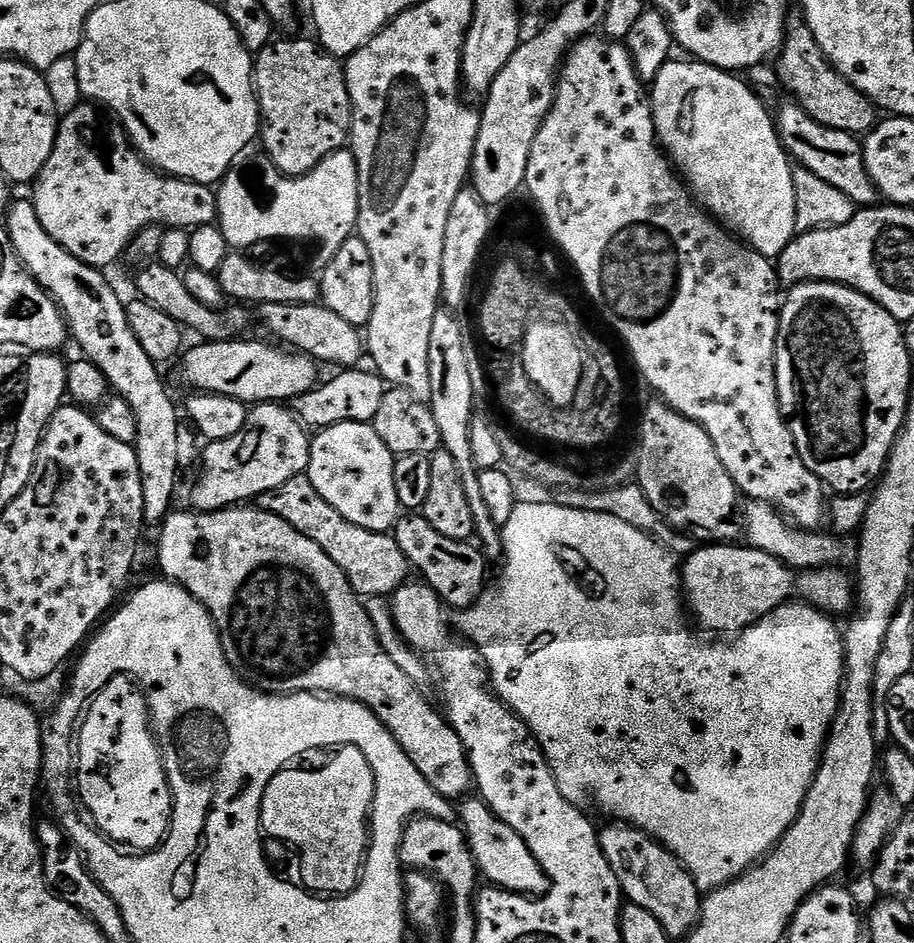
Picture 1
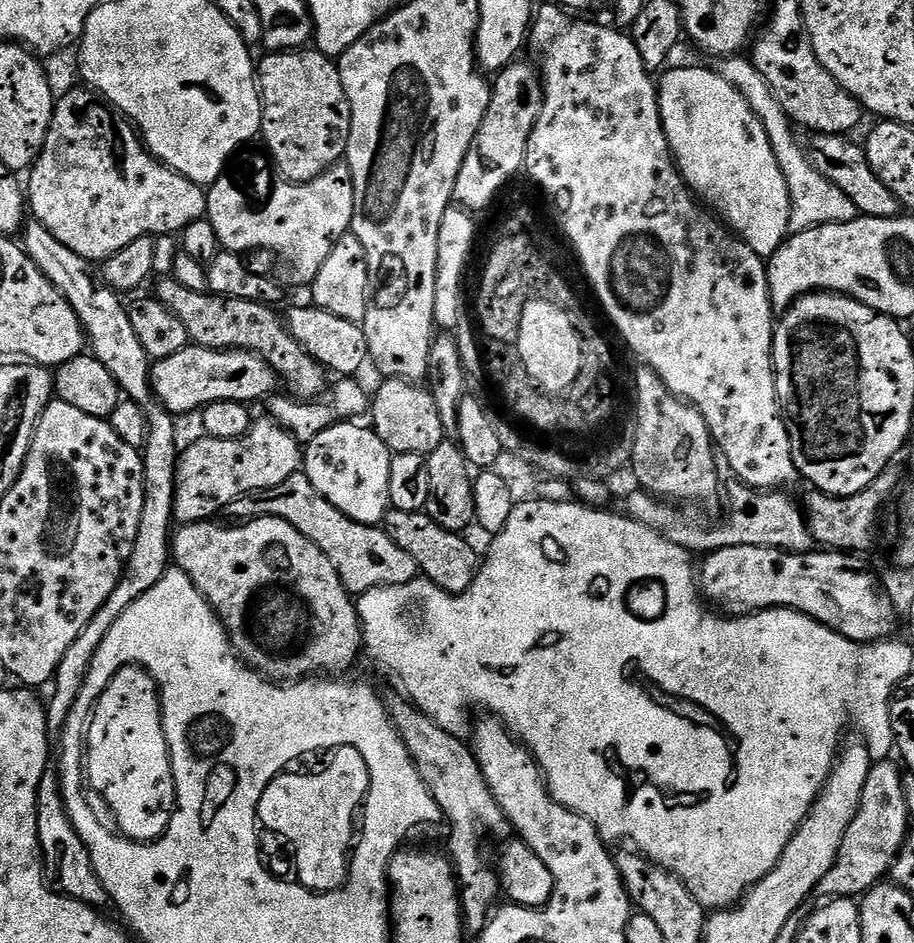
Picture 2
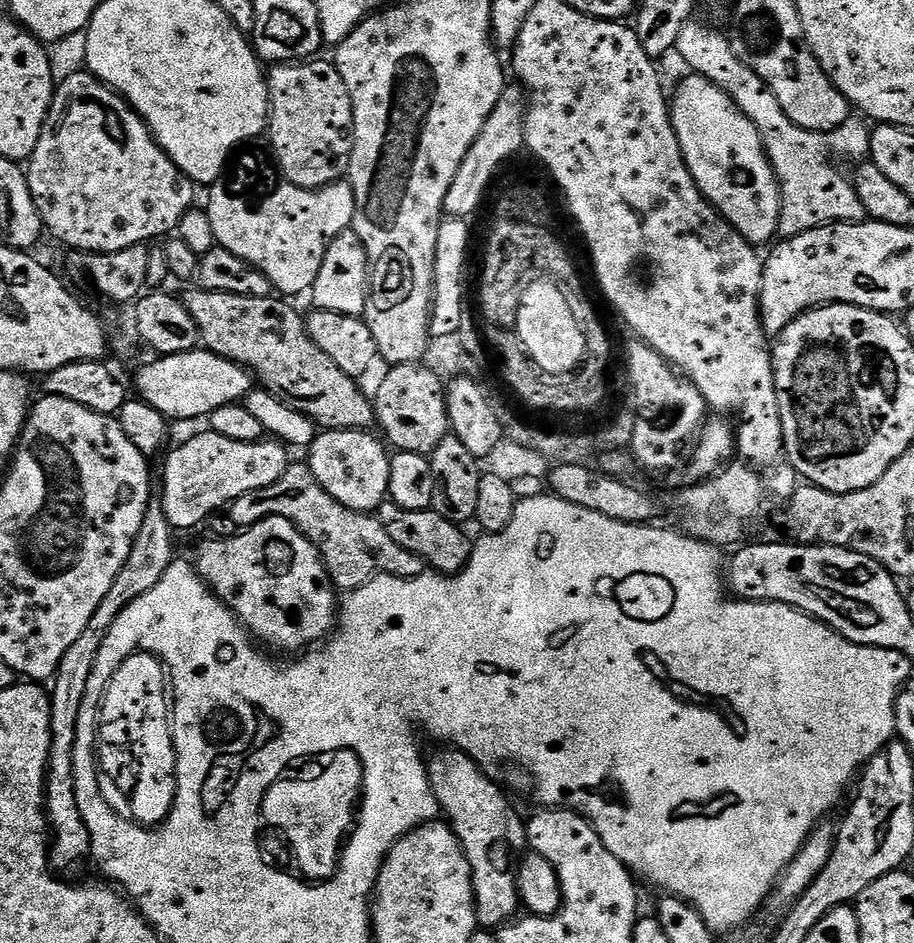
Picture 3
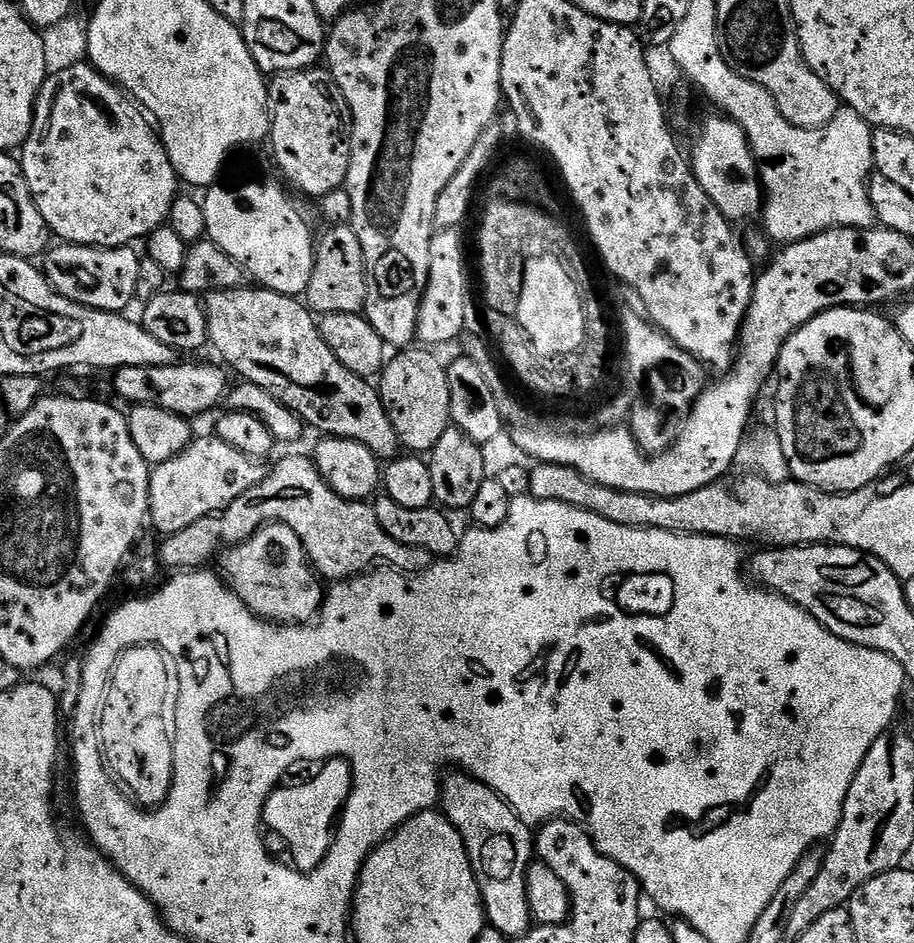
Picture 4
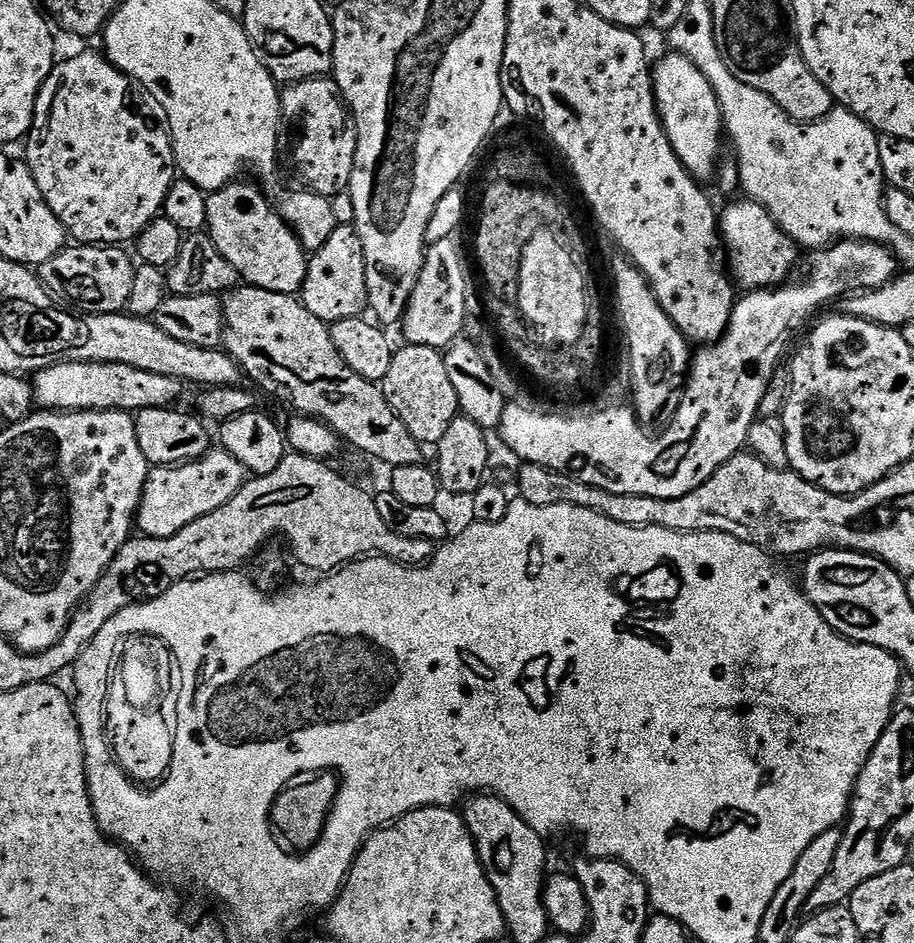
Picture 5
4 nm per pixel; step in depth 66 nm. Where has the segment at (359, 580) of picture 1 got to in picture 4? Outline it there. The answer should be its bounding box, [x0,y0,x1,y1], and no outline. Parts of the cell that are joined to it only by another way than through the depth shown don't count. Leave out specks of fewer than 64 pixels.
[158,455,434,582]

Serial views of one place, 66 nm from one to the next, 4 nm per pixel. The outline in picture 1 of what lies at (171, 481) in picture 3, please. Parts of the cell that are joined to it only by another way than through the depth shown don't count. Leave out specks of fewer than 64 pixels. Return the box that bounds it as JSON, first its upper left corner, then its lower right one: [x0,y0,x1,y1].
[191,403,310,512]

